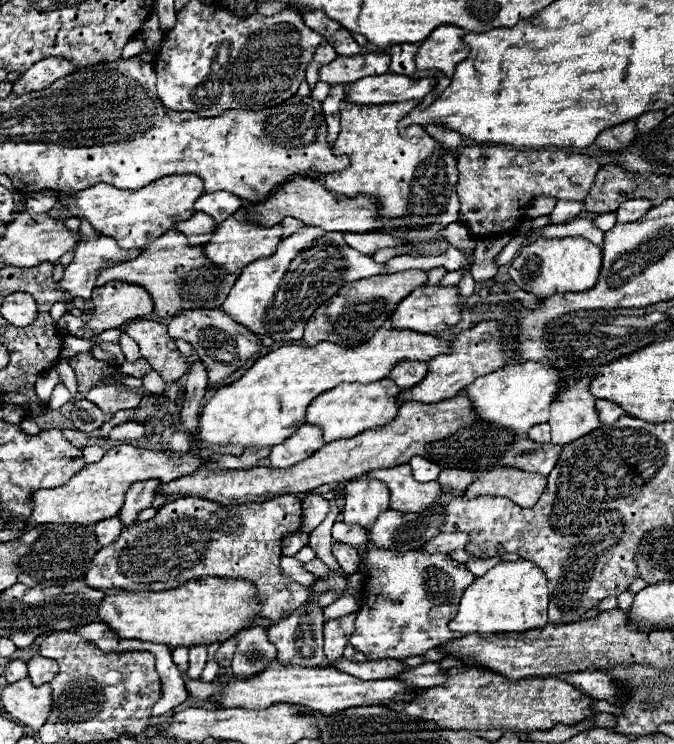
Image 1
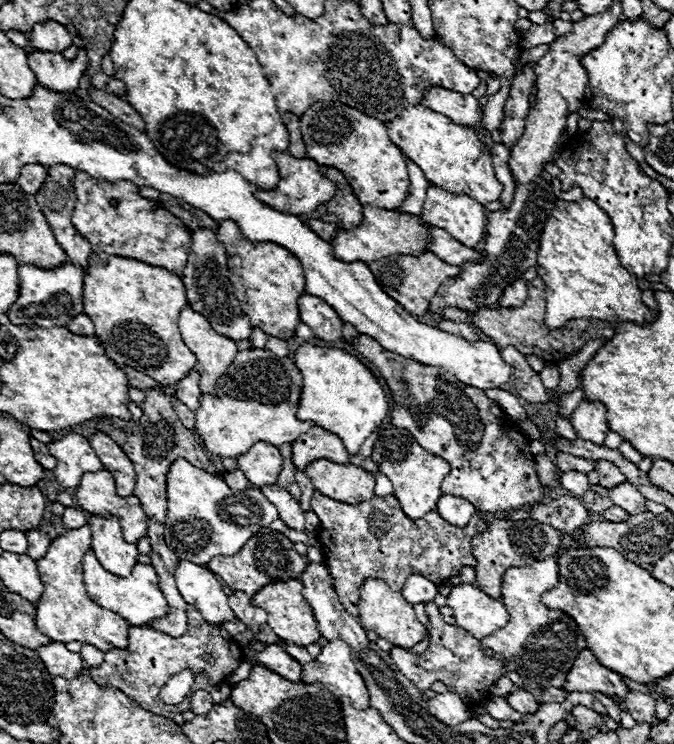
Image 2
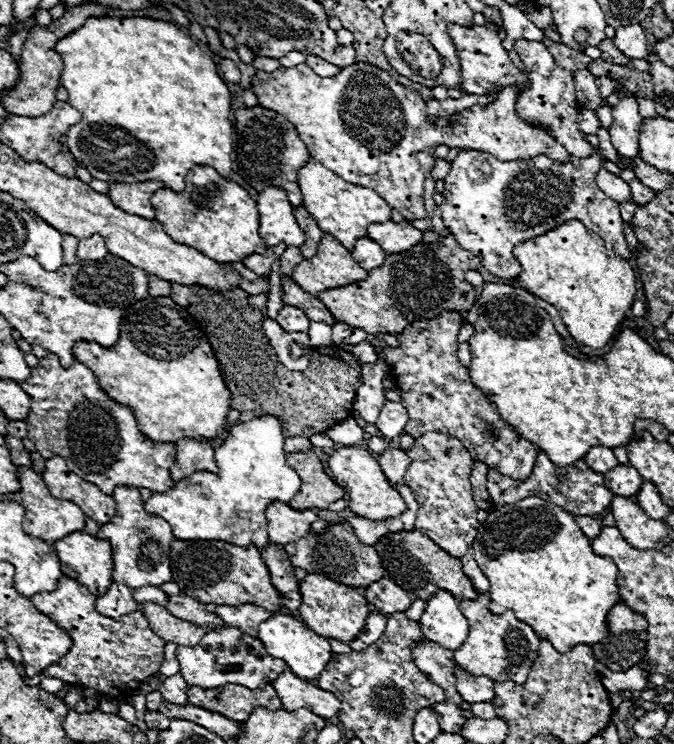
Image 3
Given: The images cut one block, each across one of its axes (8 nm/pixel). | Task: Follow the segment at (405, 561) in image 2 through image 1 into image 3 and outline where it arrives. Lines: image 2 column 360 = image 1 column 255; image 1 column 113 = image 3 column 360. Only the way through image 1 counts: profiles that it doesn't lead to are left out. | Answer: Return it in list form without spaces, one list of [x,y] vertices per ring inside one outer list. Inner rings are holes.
[[[348,524],[326,528],[322,534],[316,536],[304,536],[302,540],[296,540],[288,546],[284,546],[288,560],[292,566],[300,566],[306,572],[322,574],[330,580],[336,580],[340,584],[352,586],[352,588],[366,588],[368,584],[380,580],[384,576],[384,568],[380,566],[380,558],[372,546],[364,546],[356,540],[352,528]]]

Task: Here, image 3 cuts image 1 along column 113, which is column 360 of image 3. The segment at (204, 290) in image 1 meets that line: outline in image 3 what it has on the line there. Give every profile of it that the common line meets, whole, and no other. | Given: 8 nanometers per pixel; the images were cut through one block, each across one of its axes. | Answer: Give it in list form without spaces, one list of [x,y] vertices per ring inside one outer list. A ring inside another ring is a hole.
[[[324,234],[314,258],[302,260],[292,270],[292,280],[310,294],[322,290],[348,286],[358,280],[366,280],[368,272],[358,266],[352,254],[330,234]]]

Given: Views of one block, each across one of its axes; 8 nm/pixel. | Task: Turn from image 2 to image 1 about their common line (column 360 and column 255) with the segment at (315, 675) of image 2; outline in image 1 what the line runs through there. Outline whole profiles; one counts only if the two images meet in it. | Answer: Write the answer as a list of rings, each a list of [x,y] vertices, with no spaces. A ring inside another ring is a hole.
[[[276,660],[268,664],[268,670],[238,680],[236,676],[230,680],[228,686],[218,686],[216,682],[200,682],[200,680],[188,680],[186,690],[196,700],[214,700],[224,708],[248,708],[248,710],[262,710],[270,708],[272,704],[300,704],[306,708],[312,708],[314,712],[320,712],[322,716],[332,716],[336,712],[348,710],[348,708],[360,708],[360,706],[382,706],[390,700],[394,700],[400,694],[416,694],[416,688],[404,684],[396,678],[386,680],[360,680],[346,672],[340,672],[336,668],[296,668],[296,666],[280,666]]]

